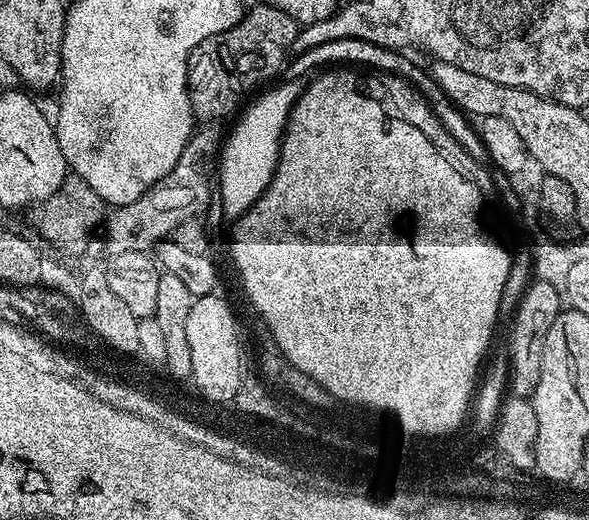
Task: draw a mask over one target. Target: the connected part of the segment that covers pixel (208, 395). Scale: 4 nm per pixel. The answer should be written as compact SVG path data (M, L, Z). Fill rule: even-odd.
M214 292L193 299L191 313L187 316L187 341L191 347L191 379L192 385L197 385L197 390L209 402L232 403L240 386L240 378L243 371L241 359L243 353L240 344L243 341L242 335L237 335L237 318L233 315L233 310L220 298L220 293Z

